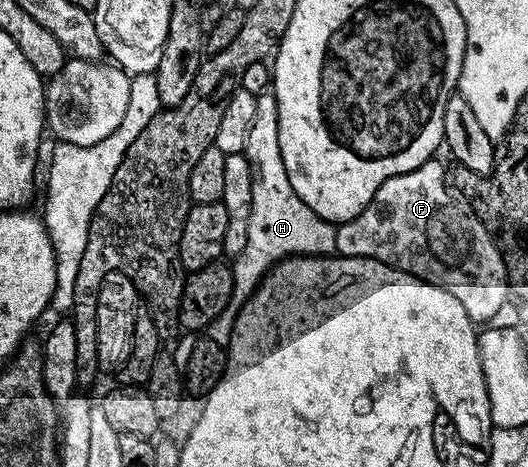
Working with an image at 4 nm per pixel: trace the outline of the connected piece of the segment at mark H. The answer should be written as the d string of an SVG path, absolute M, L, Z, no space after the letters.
M267 92L258 95L256 104L256 120L252 120L252 132L248 132L248 144L244 151L247 158L256 167L254 179L254 195L252 196L252 216L248 220L248 244L244 244L244 252L233 259L234 287L232 288L232 300L230 306L224 308L222 315L208 327L208 337L214 342L225 343L230 337L234 327L234 315L251 296L254 290L266 277L266 273L283 258L296 258L299 256L330 256L336 251L336 232L338 226L332 222L325 222L288 184L288 172L284 172L284 164L280 156L280 136L278 135L278 105L273 93Z

